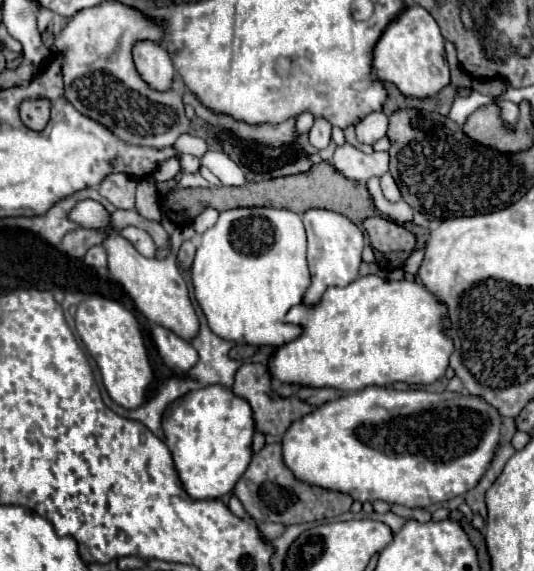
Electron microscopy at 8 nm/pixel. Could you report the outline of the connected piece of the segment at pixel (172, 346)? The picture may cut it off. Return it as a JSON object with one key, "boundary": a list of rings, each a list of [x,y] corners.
{"boundary":[[[155,325],[153,327],[153,339],[157,343],[159,355],[165,361],[165,365],[175,369],[175,371],[189,371],[199,361],[199,355],[195,353],[193,345],[183,341],[175,333],[171,333],[169,329]]]}

